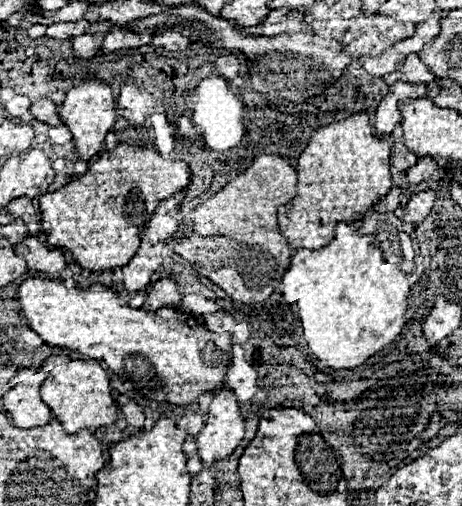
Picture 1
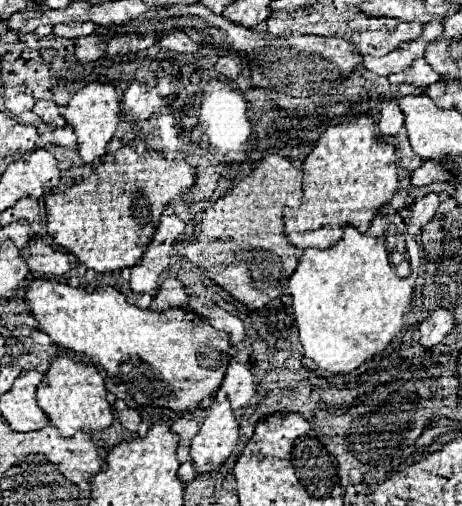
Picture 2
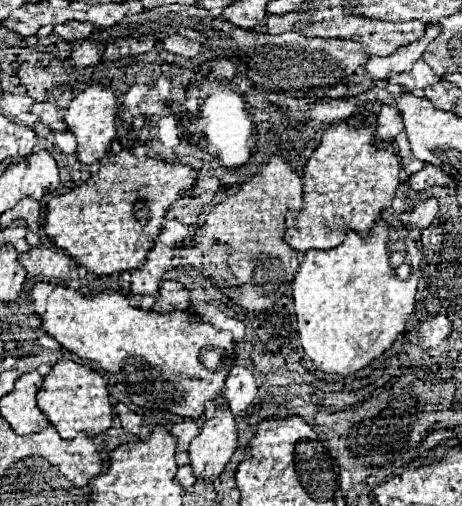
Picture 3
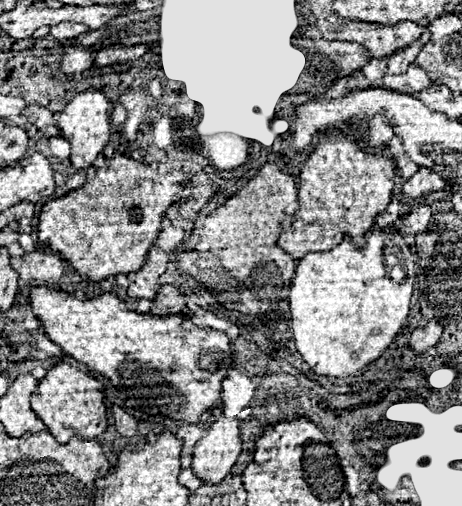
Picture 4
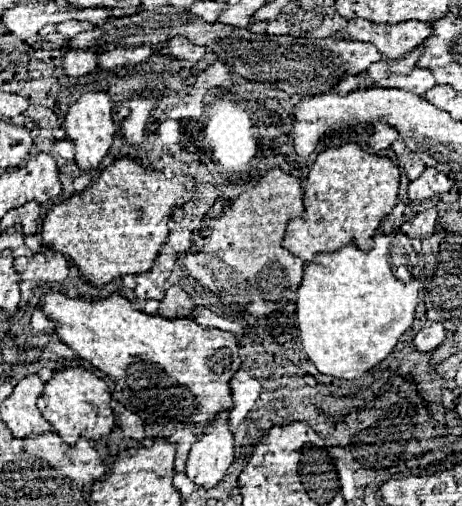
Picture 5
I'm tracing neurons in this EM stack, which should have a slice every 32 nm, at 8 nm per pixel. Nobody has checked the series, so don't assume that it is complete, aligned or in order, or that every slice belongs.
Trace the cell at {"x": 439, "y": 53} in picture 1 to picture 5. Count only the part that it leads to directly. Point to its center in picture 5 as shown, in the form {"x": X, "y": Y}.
{"x": 460, "y": 52}

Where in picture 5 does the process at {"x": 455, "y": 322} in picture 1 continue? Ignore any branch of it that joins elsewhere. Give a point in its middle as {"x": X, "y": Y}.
{"x": 430, "y": 338}

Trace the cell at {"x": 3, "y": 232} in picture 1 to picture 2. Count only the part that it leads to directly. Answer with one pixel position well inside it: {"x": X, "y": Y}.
{"x": 18, "y": 233}

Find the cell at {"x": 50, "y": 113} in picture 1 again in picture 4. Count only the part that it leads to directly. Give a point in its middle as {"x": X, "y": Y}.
{"x": 41, "y": 117}

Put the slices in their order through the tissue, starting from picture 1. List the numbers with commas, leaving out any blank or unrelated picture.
1, 2, 3, 4, 5

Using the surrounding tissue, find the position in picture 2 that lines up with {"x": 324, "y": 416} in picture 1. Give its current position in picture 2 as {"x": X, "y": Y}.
{"x": 319, "y": 417}

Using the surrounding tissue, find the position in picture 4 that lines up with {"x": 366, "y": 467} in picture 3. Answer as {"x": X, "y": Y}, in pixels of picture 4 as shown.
{"x": 372, "y": 466}

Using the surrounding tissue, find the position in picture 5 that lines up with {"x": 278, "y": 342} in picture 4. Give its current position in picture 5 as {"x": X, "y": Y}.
{"x": 284, "y": 341}

